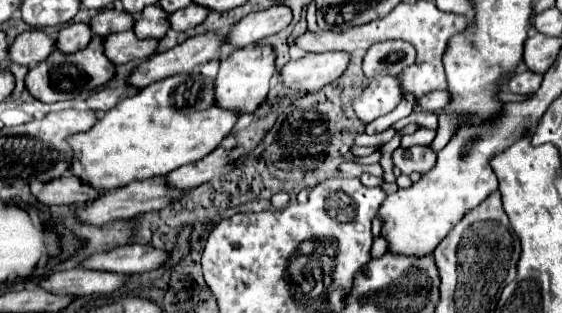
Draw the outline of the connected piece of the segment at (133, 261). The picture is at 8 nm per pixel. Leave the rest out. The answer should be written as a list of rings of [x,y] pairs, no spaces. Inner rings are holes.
[[[122,245],[108,253],[96,253],[90,259],[82,263],[82,267],[88,269],[100,269],[100,271],[112,271],[112,273],[144,273],[154,271],[162,267],[170,259],[172,251],[168,249],[154,249],[148,245]]]

